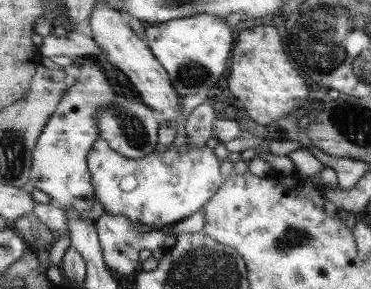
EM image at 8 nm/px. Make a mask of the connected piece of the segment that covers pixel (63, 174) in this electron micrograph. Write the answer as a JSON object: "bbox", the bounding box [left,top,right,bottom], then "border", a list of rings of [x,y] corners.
{"bbox":[30,64,116,225],"border":[[[96,64],[81,66],[77,81],[67,90],[55,114],[48,120],[48,125],[45,126],[44,133],[40,134],[33,153],[30,180],[34,186],[45,192],[51,201],[61,206],[63,210],[79,211],[94,225],[96,220],[88,217],[89,208],[96,199],[88,156],[93,150],[95,141],[100,138],[96,114],[102,108],[110,107],[116,96],[113,85],[100,66]]]}

